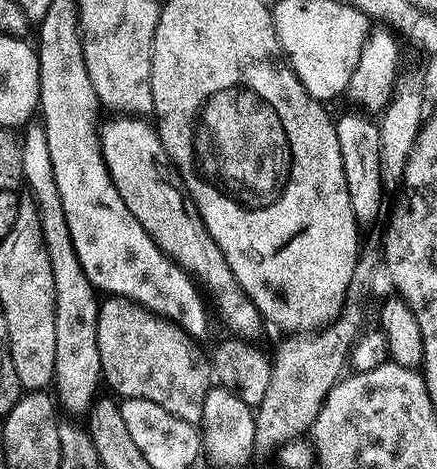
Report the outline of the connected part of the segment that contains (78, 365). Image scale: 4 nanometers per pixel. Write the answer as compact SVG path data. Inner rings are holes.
M60 212L40 213L41 236L55 280L55 389L75 414L84 415L95 400L93 389L101 377L99 340L97 339L98 291L93 289L75 256L71 232L67 232L67 216Z

